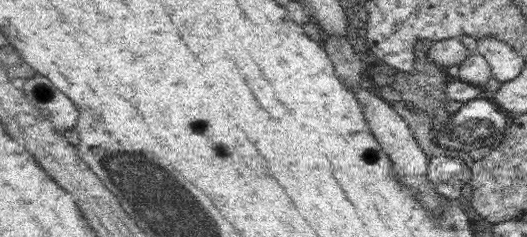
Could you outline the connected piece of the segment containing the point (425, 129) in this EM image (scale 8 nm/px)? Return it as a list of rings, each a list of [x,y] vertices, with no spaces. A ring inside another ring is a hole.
[[[402,100],[391,103],[391,106],[407,121],[415,139],[421,145],[423,151],[427,153],[427,158],[433,156],[437,151],[435,146],[432,145],[433,132],[431,132],[431,128],[433,121],[431,121],[431,118],[418,109],[408,107]]]

